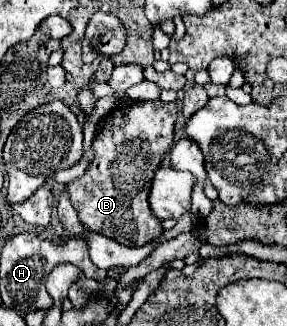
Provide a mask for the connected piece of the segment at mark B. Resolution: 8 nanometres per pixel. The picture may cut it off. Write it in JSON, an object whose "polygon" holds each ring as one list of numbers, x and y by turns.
{"polygon":[[157,99,157,101,117,103,109,111,109,115,97,123,97,133,91,143,95,157,81,177,67,183,71,203,85,229,93,233,101,233,127,247,141,247,161,237,163,233,161,221,153,215,147,199,149,199,153,175,173,145,175,121,177,121,177,103,163,103]]}

